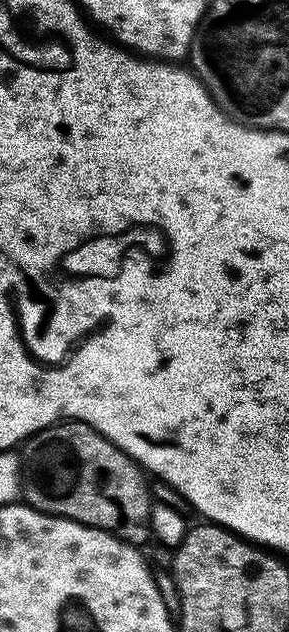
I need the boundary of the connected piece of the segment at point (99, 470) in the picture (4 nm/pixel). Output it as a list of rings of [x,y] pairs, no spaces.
[[[60,421],[46,427],[44,431],[38,431],[22,444],[21,462],[21,495],[26,506],[36,507],[47,515],[56,515],[58,519],[72,519],[75,523],[104,531],[122,543],[143,545],[147,538],[152,538],[153,502],[151,503],[151,491],[147,488],[148,476],[116,443],[109,441],[88,423]]]

